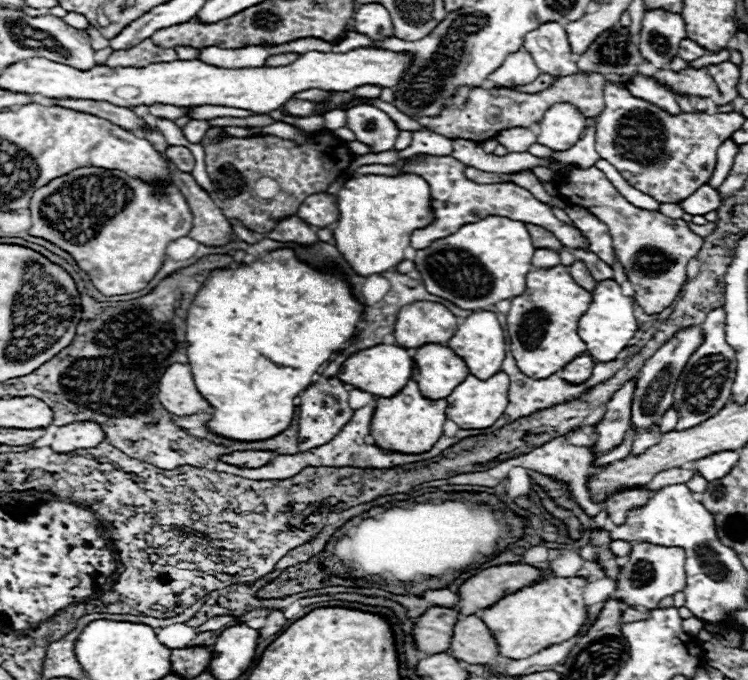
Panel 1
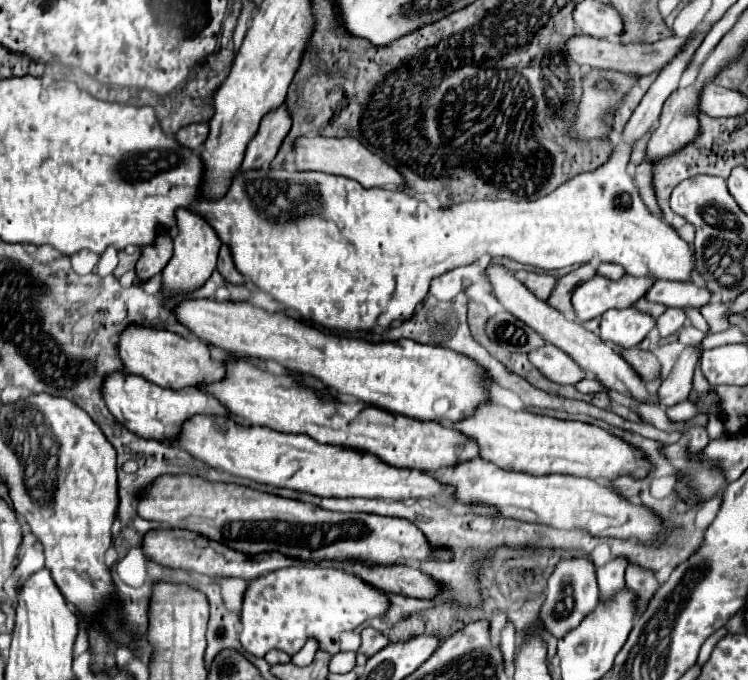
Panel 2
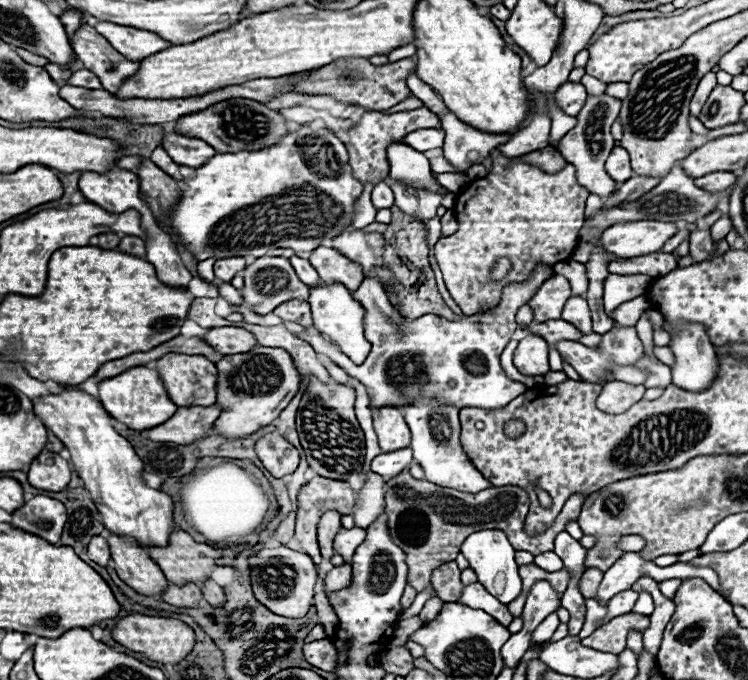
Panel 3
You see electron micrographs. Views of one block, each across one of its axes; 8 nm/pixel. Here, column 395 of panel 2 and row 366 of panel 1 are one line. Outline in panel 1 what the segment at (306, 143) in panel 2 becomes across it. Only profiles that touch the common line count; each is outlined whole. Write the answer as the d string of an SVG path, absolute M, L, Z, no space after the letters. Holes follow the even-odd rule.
M172 364L162 374L158 384L158 400L168 412L176 416L188 416L210 408L196 390L188 364Z

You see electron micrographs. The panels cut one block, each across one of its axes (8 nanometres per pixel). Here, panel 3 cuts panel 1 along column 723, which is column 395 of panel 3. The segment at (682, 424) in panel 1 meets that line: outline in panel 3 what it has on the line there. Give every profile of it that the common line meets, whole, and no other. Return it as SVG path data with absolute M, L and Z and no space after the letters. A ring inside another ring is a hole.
M536 264L528 280L510 282L502 288L502 300L494 312L482 316L466 316L460 322L424 314L416 320L406 320L388 302L386 290L378 278L364 278L360 288L352 292L366 310L366 338L374 344L364 364L355 365L338 347L319 334L305 332L297 335L308 342L316 352L326 354L350 376L358 378L370 396L370 408L404 408L414 400L436 398L456 408L482 408L500 410L516 396L528 390L526 384L508 378L500 366L500 354L516 330L516 310L526 304L534 292L552 276L552 266Z

